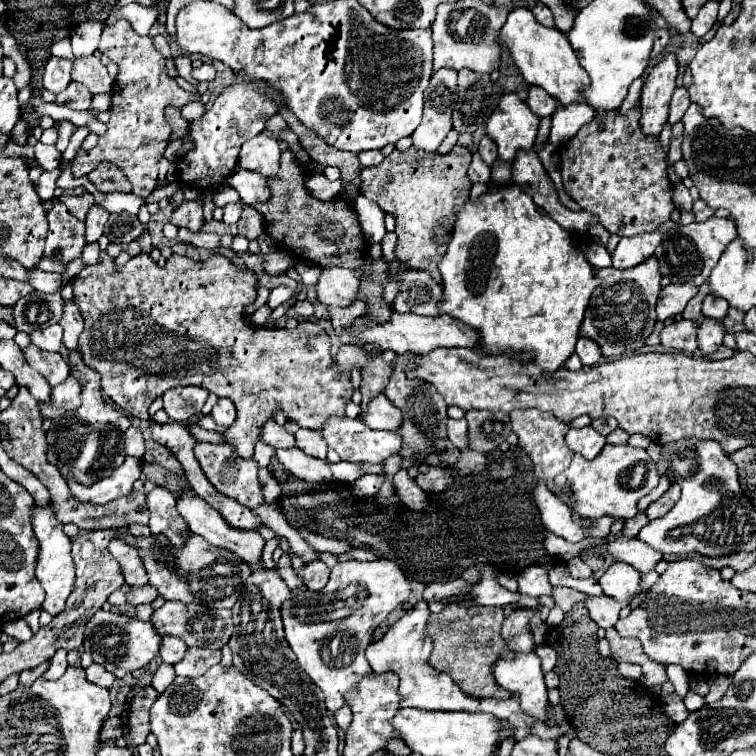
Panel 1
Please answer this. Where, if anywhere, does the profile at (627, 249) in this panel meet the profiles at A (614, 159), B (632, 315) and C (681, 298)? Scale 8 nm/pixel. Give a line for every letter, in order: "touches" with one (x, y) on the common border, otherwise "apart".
A: touches (639, 233)
B: touches (633, 265)
C: apart

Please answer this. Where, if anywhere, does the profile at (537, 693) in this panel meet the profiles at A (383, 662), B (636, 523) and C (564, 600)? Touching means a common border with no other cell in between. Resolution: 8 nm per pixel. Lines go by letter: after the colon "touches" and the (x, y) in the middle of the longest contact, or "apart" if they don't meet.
A: touches (522, 709)
B: apart
C: apart

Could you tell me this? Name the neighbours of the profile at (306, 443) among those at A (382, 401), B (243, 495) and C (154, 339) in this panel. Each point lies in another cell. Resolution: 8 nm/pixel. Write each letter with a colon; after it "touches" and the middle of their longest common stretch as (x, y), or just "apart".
A: apart
B: apart
C: touches (310, 428)

